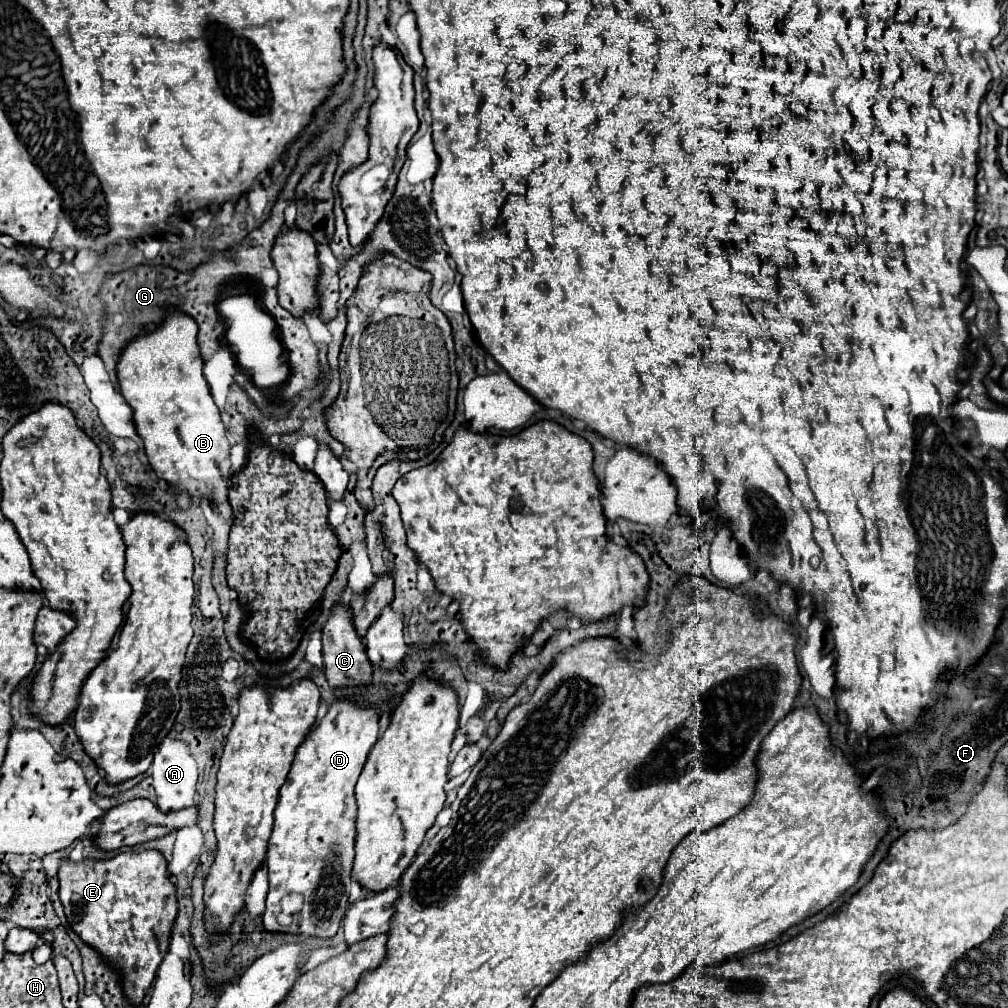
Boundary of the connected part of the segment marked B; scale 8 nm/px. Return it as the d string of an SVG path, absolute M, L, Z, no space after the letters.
M176 312L150 334L130 342L118 362L118 380L122 396L134 408L138 436L144 442L148 462L158 478L190 498L210 498L232 524L228 504L230 486L230 444L226 430L212 400L208 382L202 374L202 356L196 344L196 322Z

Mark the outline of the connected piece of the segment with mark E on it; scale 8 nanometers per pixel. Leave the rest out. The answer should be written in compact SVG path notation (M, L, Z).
M158 850L122 852L112 860L62 860L60 864L60 900L72 930L84 944L94 948L104 962L108 962L122 980L122 992L132 1006L140 1006L150 984L156 978L156 970L166 956L172 924L178 916L176 890L166 872L166 860Z

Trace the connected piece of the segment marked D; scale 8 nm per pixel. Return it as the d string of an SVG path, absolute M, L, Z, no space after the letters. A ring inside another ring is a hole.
M336 700L322 722L312 728L298 746L288 780L280 788L274 830L268 842L266 868L270 890L262 916L266 932L306 934L316 938L332 938L338 932L340 920L348 908L350 870L354 860L354 786L376 740L376 710L364 708L354 700ZM290 894L300 894L304 904L288 925L278 921L278 914L282 912L282 898Z

